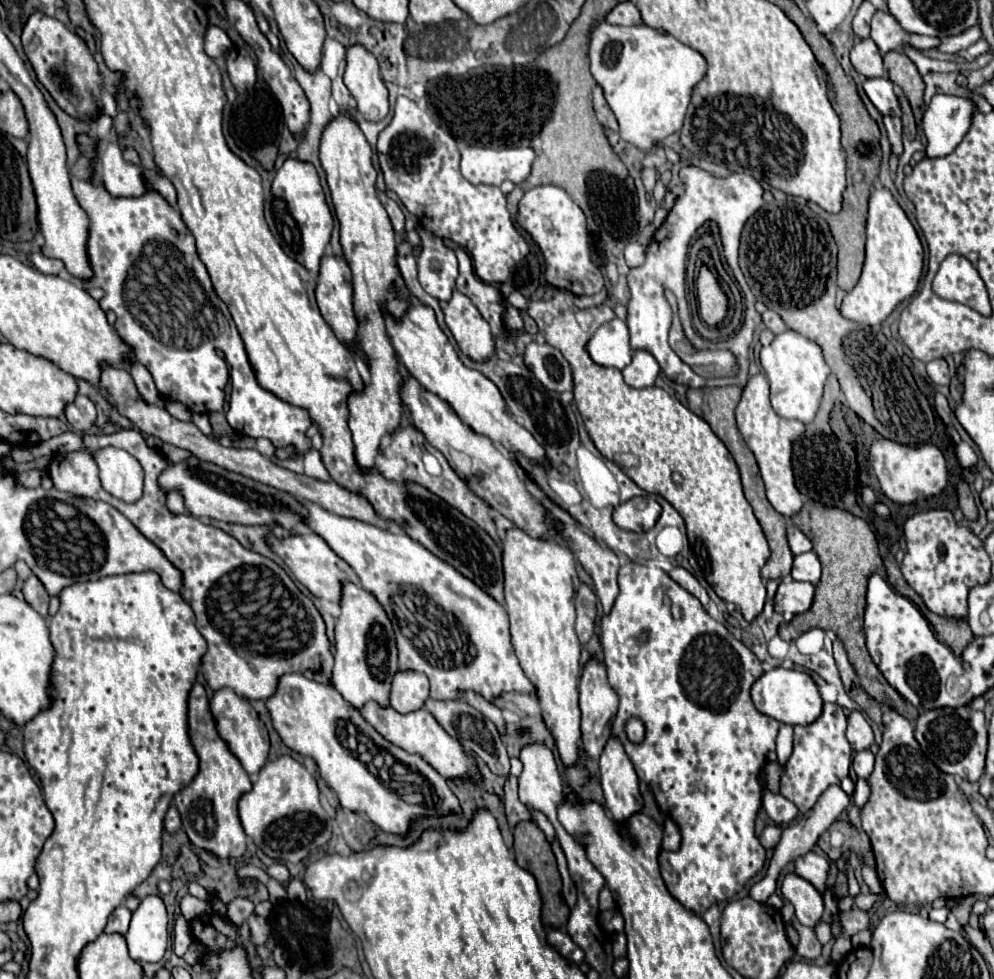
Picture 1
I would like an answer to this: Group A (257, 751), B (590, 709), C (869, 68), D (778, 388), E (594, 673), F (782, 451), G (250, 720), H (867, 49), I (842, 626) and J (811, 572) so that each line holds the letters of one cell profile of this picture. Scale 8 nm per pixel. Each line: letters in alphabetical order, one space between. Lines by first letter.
A G
B E
C H
D
F
I
J

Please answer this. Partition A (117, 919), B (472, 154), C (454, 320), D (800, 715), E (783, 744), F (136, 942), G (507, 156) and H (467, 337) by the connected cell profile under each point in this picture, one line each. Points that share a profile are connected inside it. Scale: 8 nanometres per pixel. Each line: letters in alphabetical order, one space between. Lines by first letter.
A
B G
C H
D
E
F

